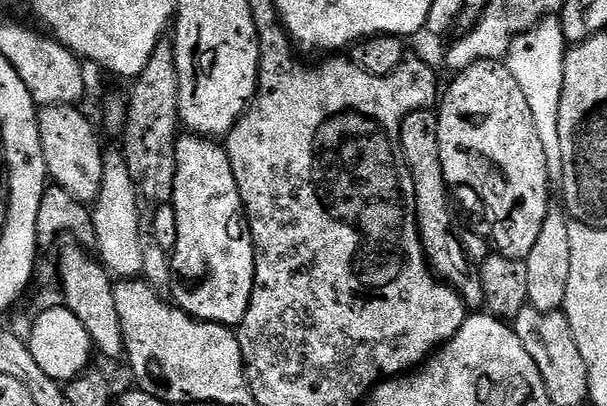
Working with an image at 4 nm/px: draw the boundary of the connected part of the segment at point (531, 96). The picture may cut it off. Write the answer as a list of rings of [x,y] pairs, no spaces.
[[[559,17],[543,18],[532,30],[513,38],[508,46],[506,65],[508,71],[518,80],[526,104],[530,104],[530,116],[534,116],[534,128],[538,128],[538,140],[546,152],[546,164],[549,175],[559,175],[562,168],[562,144],[558,140],[558,104],[562,100],[564,83],[564,56],[566,43],[564,29],[560,26]]]

